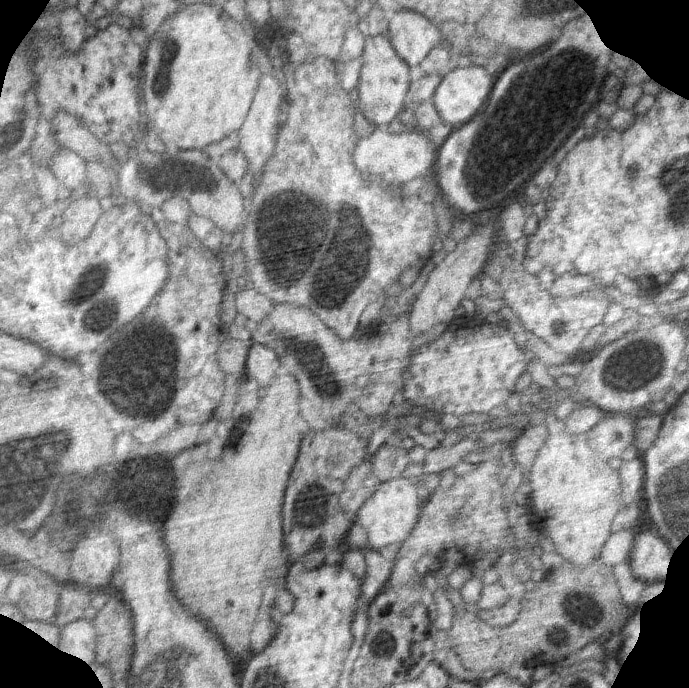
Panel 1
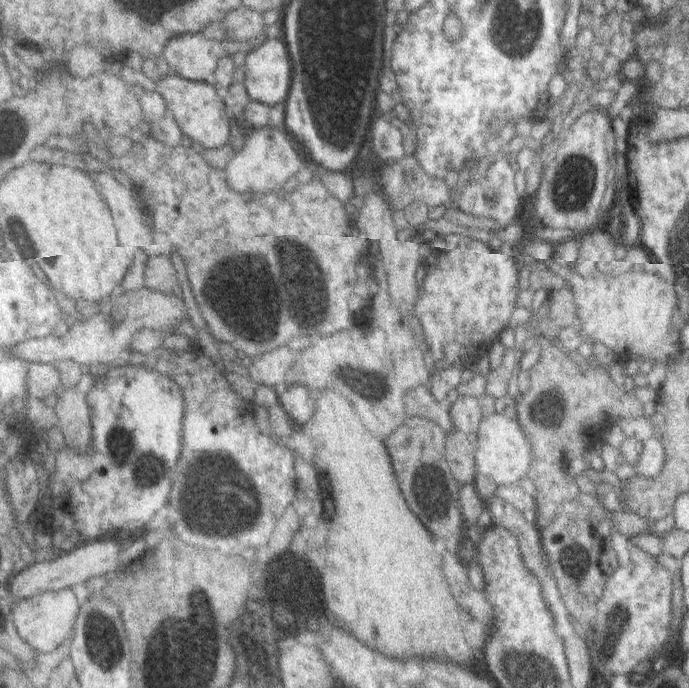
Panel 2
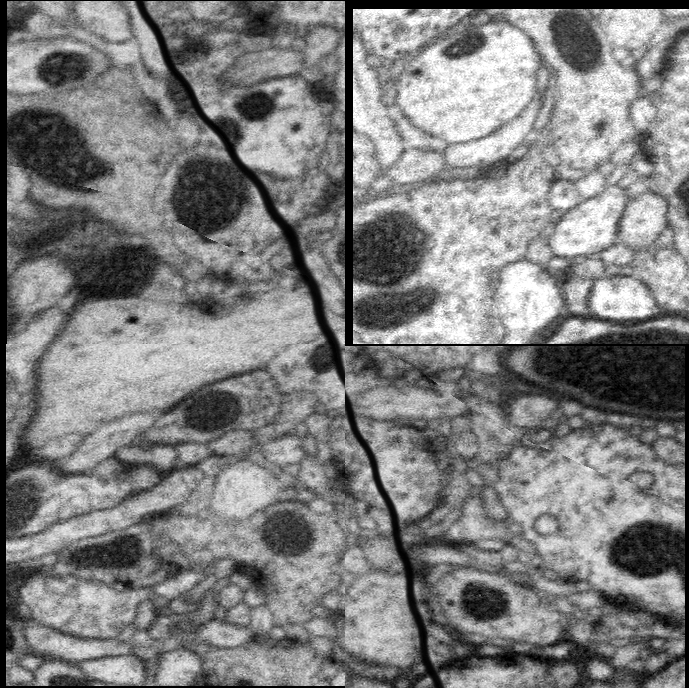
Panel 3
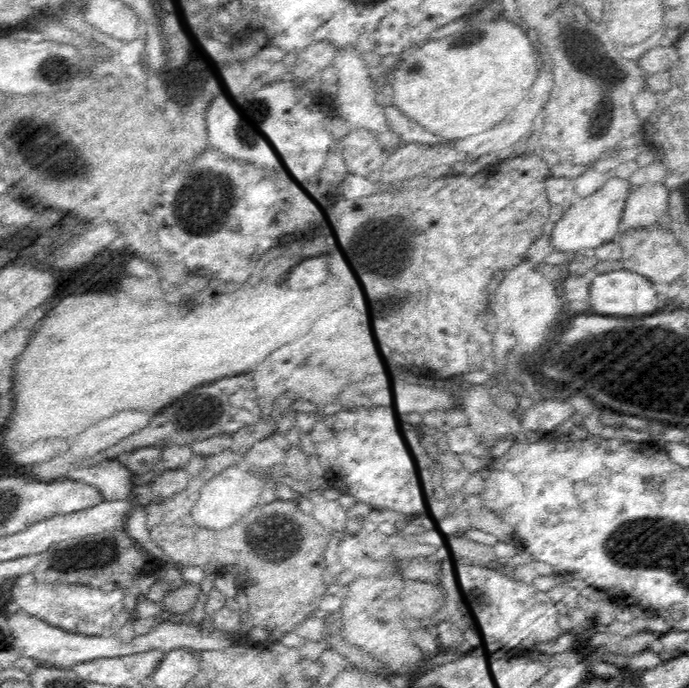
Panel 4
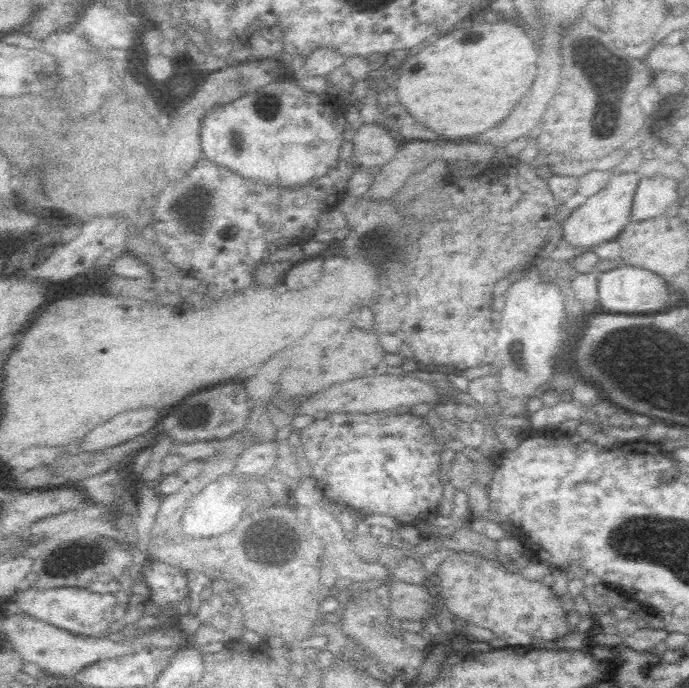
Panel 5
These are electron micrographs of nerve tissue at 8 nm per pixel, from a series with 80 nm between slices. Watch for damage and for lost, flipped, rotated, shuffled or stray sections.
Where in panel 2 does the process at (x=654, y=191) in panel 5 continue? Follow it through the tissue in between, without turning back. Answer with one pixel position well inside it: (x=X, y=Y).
(x=194, y=55)

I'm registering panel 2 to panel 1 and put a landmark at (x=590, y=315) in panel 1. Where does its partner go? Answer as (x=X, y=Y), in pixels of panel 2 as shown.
(x=508, y=169)

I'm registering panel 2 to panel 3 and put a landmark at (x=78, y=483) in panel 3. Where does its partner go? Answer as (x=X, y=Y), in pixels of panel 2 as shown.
(x=512, y=617)

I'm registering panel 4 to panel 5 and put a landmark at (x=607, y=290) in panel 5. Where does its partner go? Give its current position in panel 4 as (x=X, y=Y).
(x=601, y=293)

